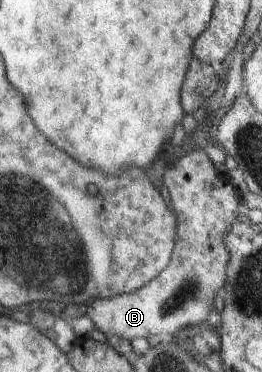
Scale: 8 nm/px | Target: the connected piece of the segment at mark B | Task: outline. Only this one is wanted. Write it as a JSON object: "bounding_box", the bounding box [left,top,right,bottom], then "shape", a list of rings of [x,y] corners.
{"bounding_box":[86,151,241,353],"shape":[[[191,151],[173,166],[163,173],[164,185],[171,196],[171,207],[178,215],[177,241],[174,244],[171,261],[167,269],[163,269],[151,283],[140,287],[139,291],[130,294],[121,294],[117,297],[95,299],[90,301],[86,315],[91,318],[95,327],[103,335],[117,335],[127,339],[132,345],[134,353],[147,353],[150,345],[147,337],[151,335],[163,335],[171,338],[177,331],[189,325],[199,325],[209,317],[214,308],[213,299],[217,291],[225,285],[227,279],[227,261],[229,251],[225,247],[223,237],[236,222],[238,216],[237,207],[241,200],[241,193],[230,182],[227,174],[220,174],[205,151]]]}

